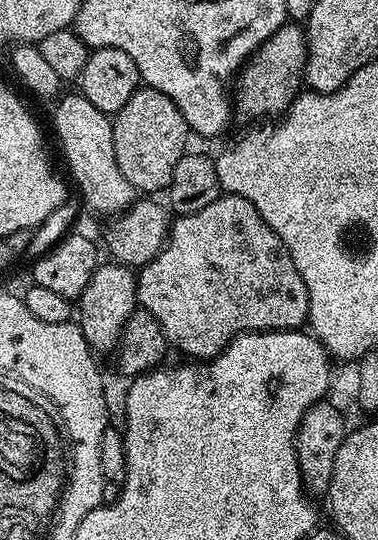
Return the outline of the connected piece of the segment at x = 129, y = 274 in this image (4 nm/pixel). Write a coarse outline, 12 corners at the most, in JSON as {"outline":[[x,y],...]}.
{"outline":[[99,263],[76,301],[91,352],[113,353],[138,302],[135,269]]}

